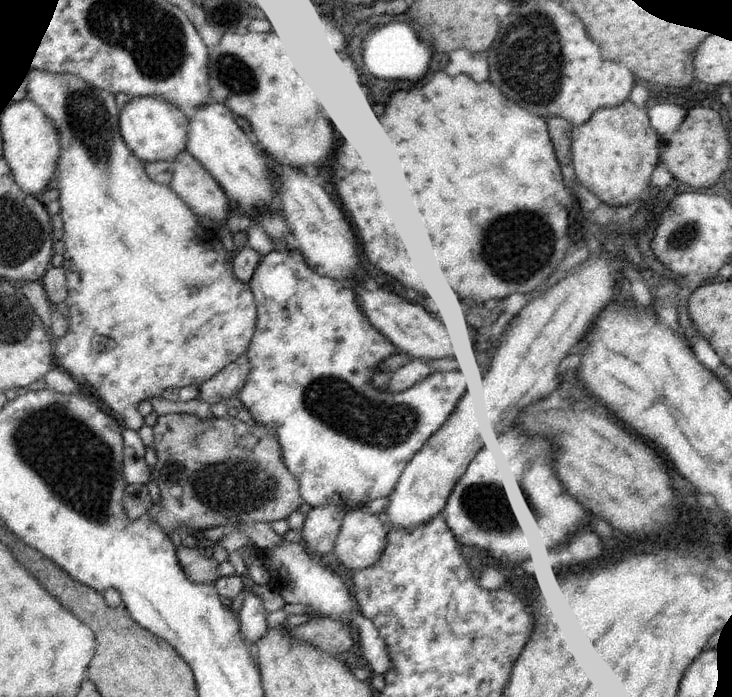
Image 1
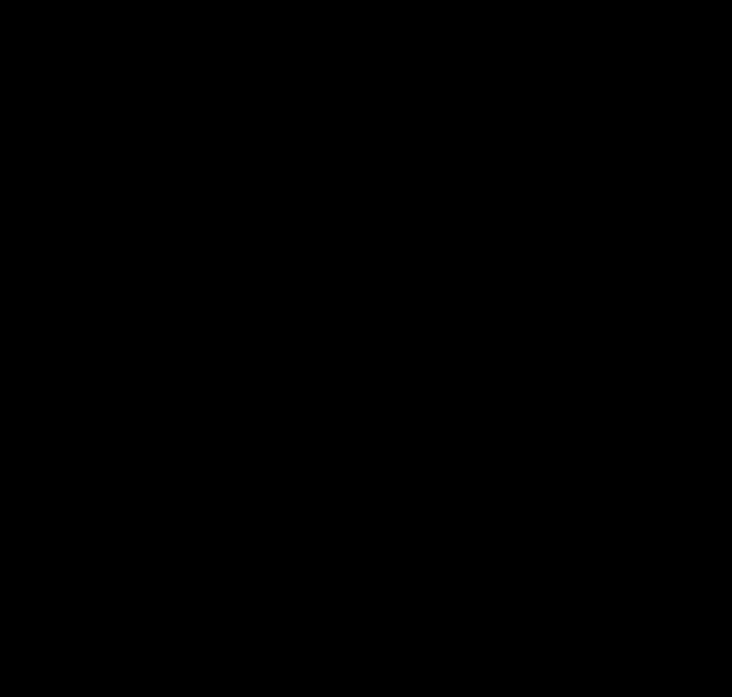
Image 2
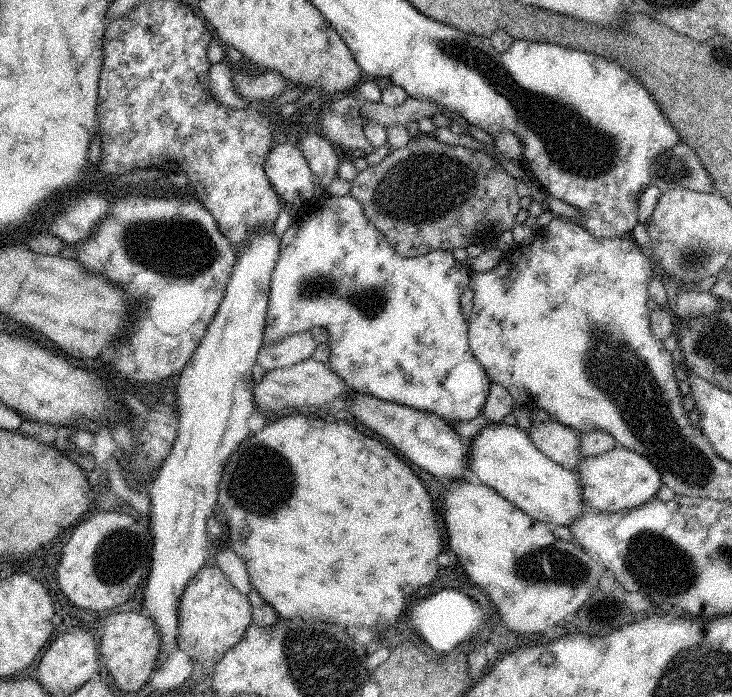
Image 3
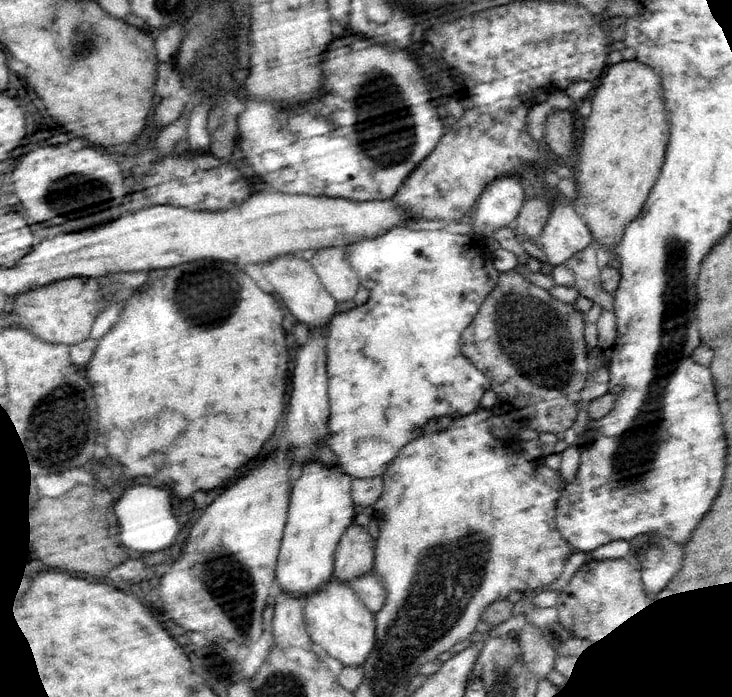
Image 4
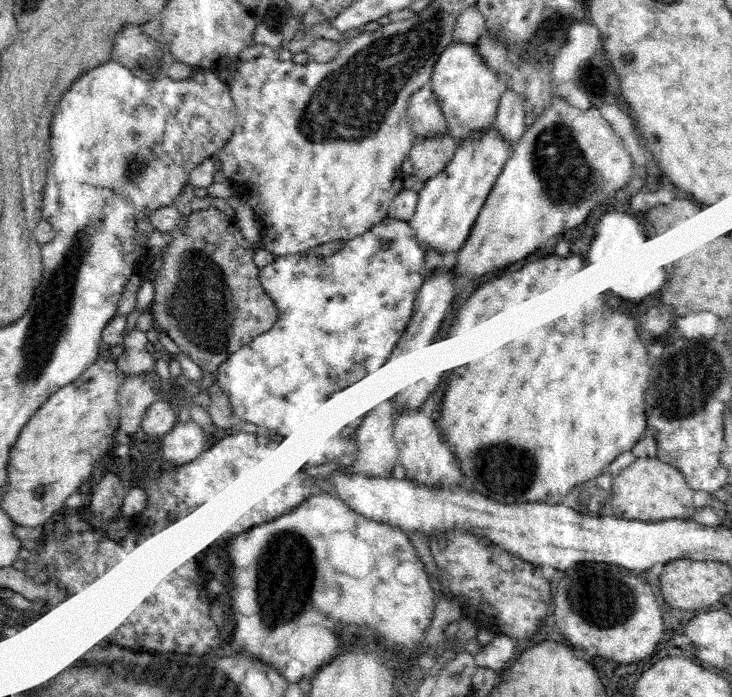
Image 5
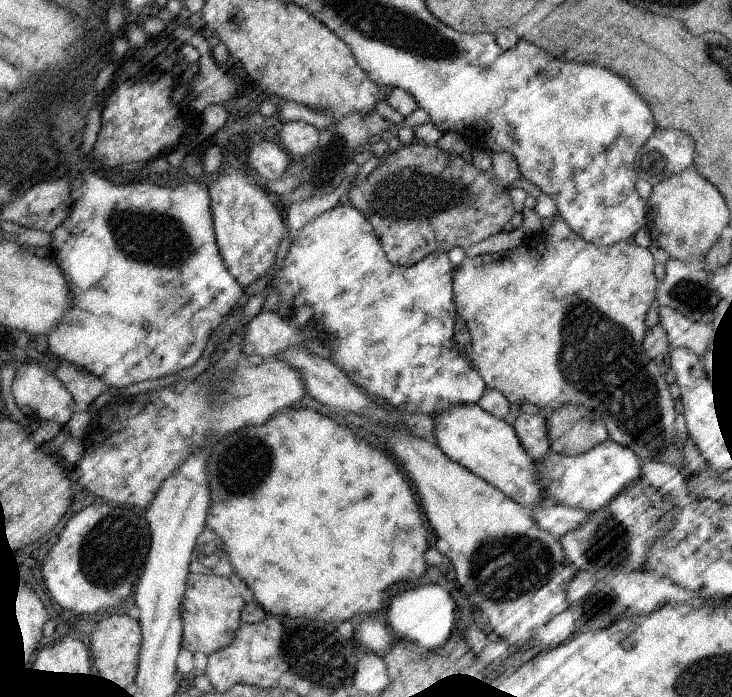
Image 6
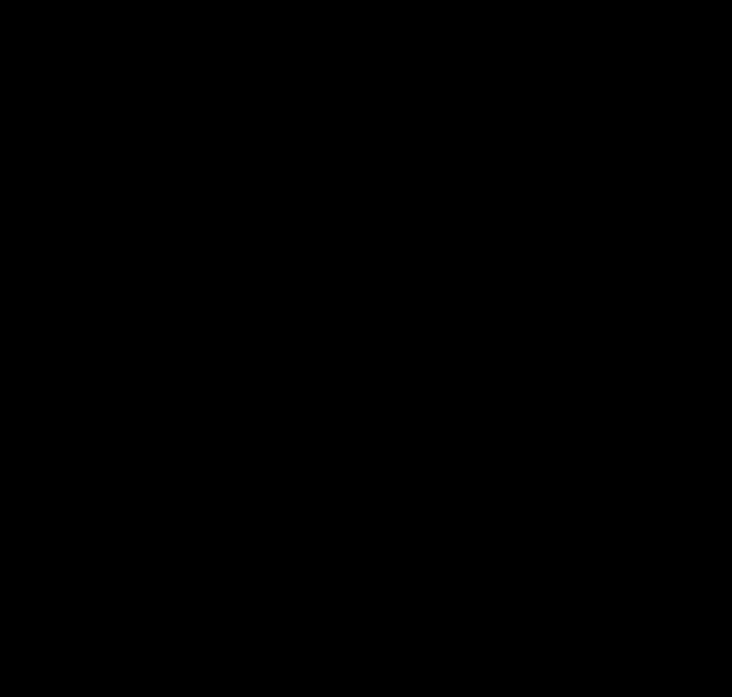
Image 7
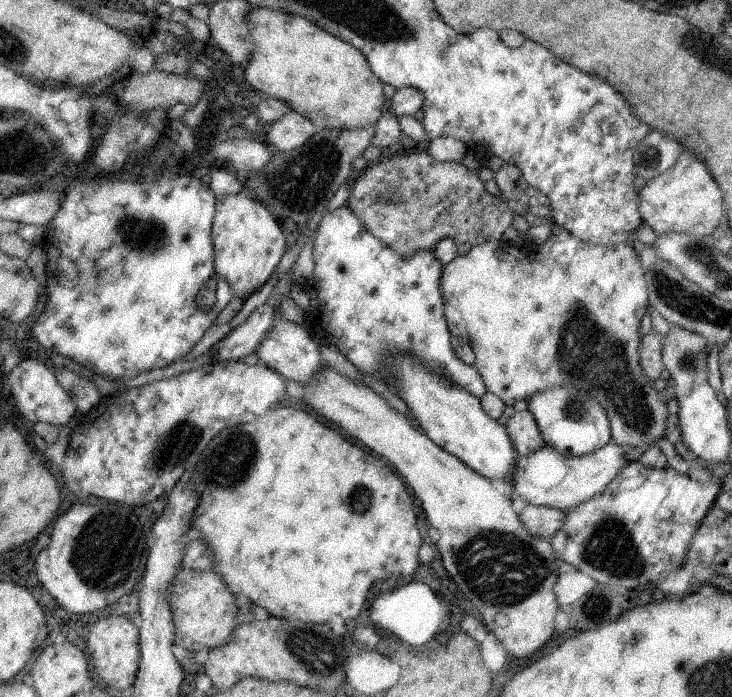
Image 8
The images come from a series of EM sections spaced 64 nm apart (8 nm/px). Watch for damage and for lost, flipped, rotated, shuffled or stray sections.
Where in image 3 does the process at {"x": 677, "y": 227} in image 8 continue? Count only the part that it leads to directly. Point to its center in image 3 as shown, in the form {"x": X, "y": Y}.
{"x": 689, "y": 234}

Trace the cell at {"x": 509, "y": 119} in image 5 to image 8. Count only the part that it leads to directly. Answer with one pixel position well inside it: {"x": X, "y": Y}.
{"x": 541, "y": 521}

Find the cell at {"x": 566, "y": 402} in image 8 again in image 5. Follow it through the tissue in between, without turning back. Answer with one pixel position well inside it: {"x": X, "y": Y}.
{"x": 425, "y": 116}

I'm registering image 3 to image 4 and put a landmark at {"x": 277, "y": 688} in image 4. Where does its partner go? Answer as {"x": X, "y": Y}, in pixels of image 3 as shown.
{"x": 645, "y": 562}

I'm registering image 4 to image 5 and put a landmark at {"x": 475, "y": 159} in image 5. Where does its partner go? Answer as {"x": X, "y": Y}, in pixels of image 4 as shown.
{"x": 309, "y": 552}

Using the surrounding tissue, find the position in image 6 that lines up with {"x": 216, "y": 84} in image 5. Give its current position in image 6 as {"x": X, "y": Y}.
{"x": 632, "y": 227}

